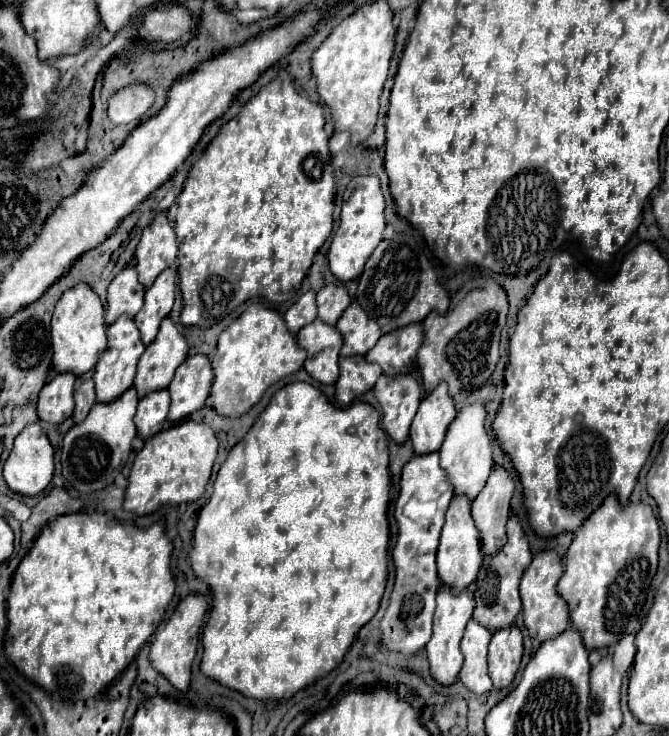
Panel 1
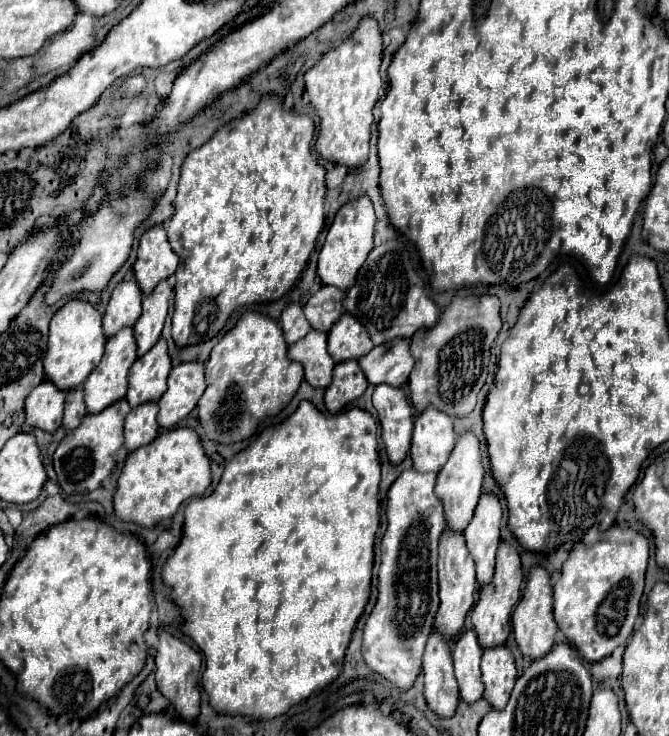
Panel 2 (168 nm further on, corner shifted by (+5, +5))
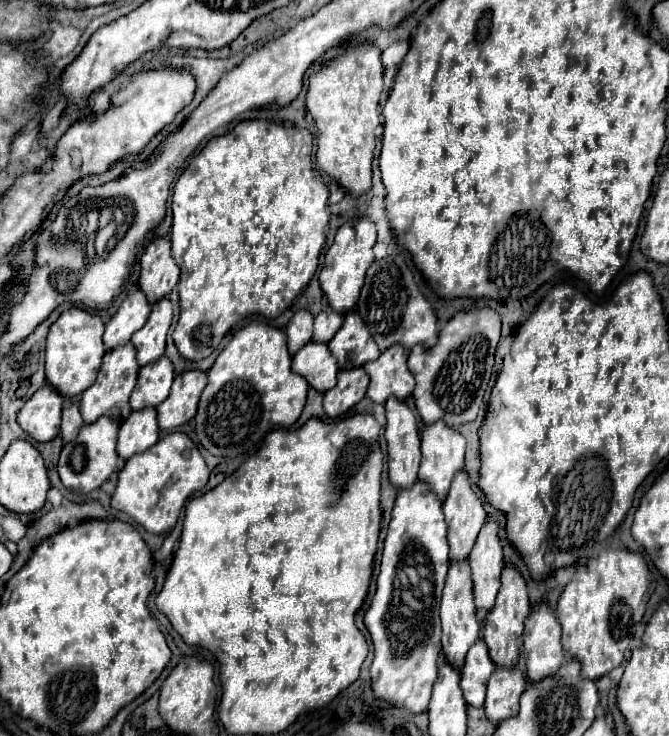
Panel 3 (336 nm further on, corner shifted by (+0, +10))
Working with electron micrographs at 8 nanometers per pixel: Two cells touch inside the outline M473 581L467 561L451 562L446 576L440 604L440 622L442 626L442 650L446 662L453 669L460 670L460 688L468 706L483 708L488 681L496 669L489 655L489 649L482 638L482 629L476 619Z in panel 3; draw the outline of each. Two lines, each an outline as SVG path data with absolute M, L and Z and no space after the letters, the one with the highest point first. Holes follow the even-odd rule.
M468 560L451 562L441 597L439 616L442 626L442 650L444 651L446 662L453 669L461 670L468 650L482 638L482 629L476 619L476 612L473 581L471 579L471 569Z
M481 638L468 650L460 670L460 688L468 706L483 708L488 681L495 669L496 665L492 662L489 649Z

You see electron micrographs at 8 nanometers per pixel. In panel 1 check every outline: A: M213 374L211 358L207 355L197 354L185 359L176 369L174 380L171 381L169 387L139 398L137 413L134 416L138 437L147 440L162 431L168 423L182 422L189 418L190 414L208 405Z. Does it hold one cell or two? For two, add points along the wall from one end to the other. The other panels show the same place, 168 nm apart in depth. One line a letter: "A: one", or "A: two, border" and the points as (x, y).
A: two, border (167, 388), (169, 405), (166, 419), (168, 422)

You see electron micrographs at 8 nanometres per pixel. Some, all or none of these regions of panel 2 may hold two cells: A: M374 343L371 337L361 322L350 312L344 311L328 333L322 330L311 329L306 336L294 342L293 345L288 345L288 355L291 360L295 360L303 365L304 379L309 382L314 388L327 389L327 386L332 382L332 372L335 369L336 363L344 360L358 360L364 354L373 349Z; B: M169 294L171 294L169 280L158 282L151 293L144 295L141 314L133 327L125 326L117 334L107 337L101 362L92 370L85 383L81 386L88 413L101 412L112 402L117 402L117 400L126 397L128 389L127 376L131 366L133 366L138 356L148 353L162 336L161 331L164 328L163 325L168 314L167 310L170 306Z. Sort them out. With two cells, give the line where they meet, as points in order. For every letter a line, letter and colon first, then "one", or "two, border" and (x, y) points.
A: two, border (328, 333), (326, 336), (327, 351), (336, 362)
B: two, border (133, 327), (136, 353), (138, 355)

